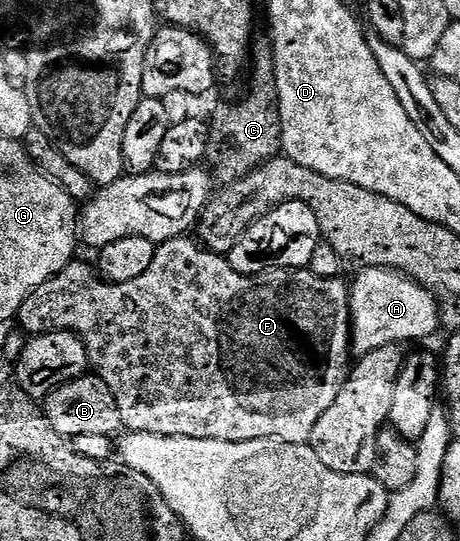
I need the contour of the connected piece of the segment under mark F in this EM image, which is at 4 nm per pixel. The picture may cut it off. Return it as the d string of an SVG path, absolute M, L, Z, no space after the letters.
M189 235L177 236L166 240L154 249L152 266L140 274L140 278L132 278L132 282L110 284L98 275L93 267L71 262L67 268L60 270L44 286L32 290L20 306L16 324L22 332L31 337L41 336L43 332L74 332L82 337L86 353L90 359L90 368L101 380L112 382L116 406L120 406L120 418L123 429L144 434L160 434L161 436L183 436L184 438L208 438L220 442L248 442L268 438L283 440L293 444L304 444L309 441L316 422L320 422L320 414L336 402L336 394L344 386L346 377L352 367L352 333L350 331L350 287L345 279L333 276L320 278L320 274L311 272L309 268L273 268L255 276L236 274L232 270L226 256L218 256L209 252L197 239Z

